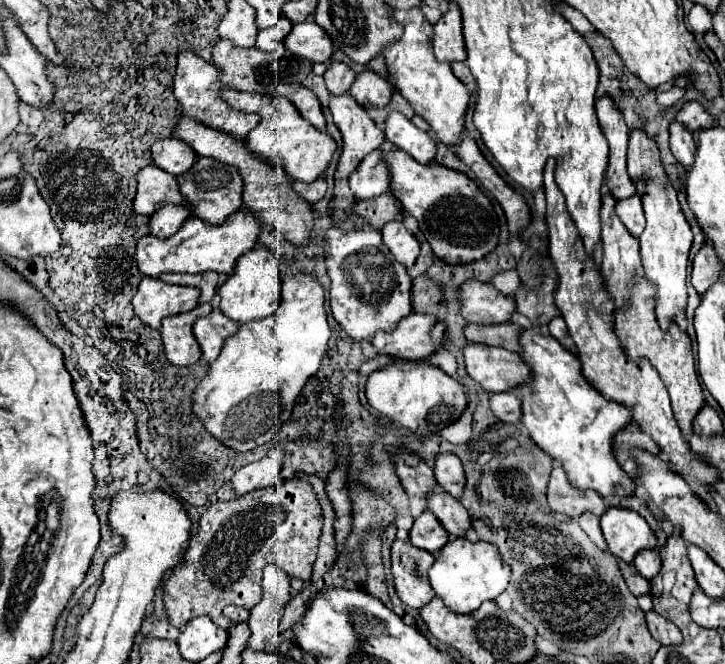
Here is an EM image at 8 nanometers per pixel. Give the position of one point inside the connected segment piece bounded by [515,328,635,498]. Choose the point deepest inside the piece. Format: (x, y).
(564, 416)

